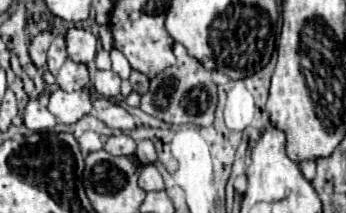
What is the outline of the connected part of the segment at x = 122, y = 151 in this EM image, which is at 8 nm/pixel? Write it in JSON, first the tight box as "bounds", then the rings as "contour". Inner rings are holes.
{"bounds":[104,134,136,156],"contour":[[[114,134],[108,138],[104,150],[114,156],[132,156],[136,152],[136,142],[126,134]]]}

